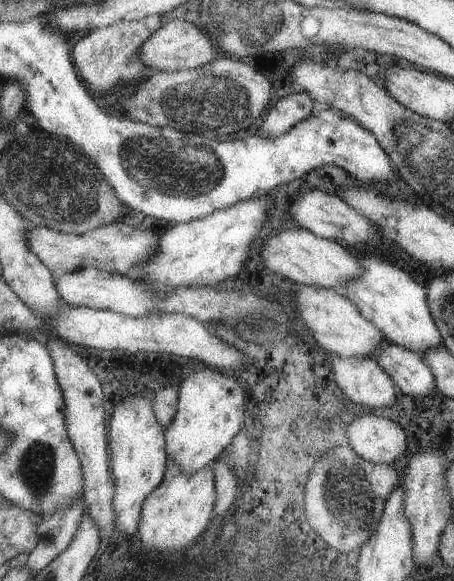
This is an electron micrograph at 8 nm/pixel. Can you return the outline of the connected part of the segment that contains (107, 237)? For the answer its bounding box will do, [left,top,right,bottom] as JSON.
[27,222,160,275]

